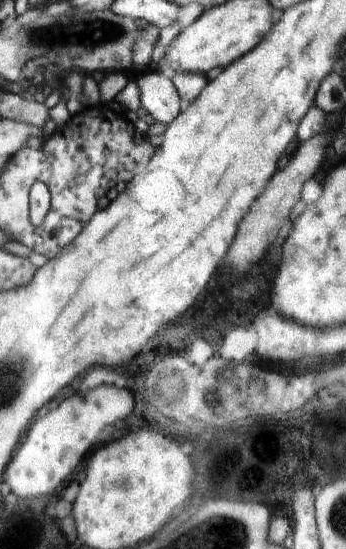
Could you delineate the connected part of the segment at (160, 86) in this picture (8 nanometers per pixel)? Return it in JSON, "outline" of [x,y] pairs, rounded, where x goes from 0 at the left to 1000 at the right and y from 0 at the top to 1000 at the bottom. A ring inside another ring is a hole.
{"outline":[[[457,129],[408,133],[390,151],[402,158],[408,193],[448,219],[488,228],[520,209],[520,177],[477,137]]]}

